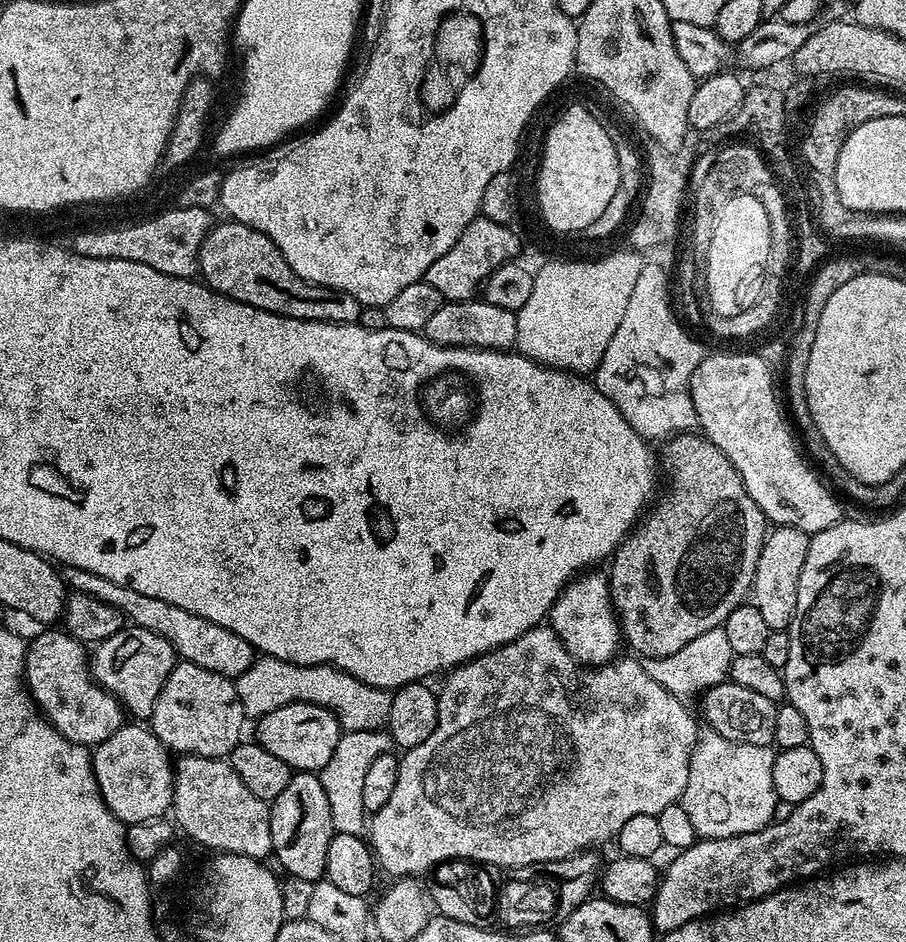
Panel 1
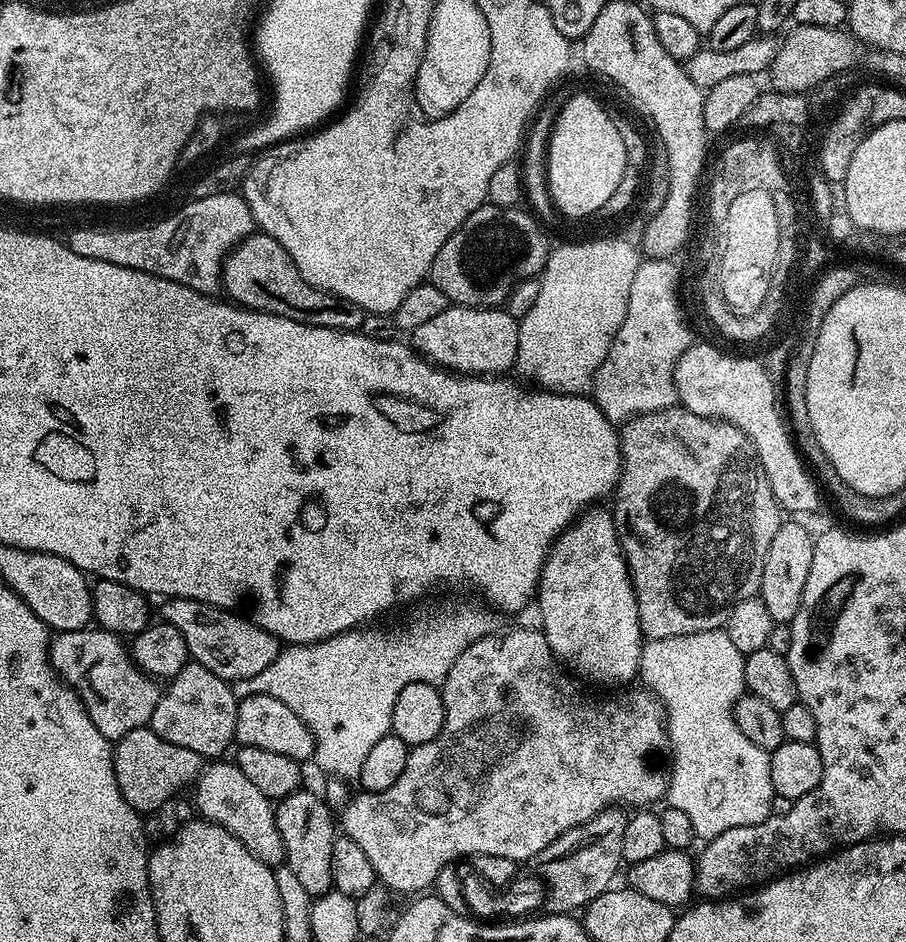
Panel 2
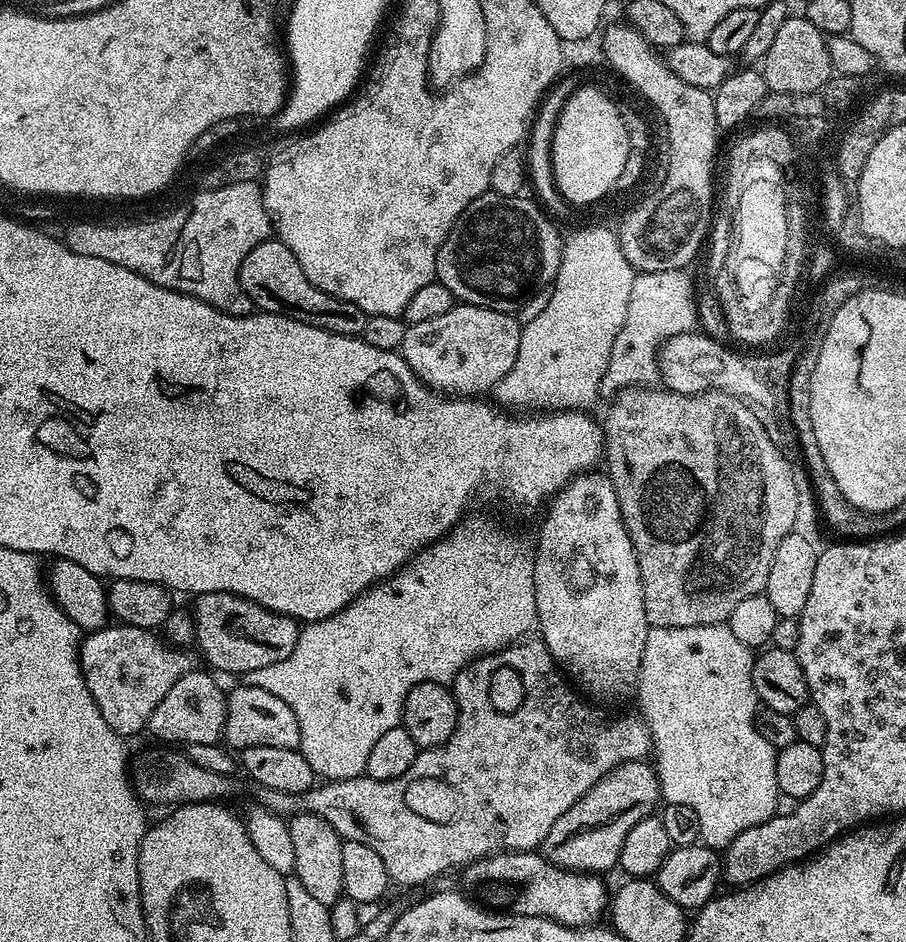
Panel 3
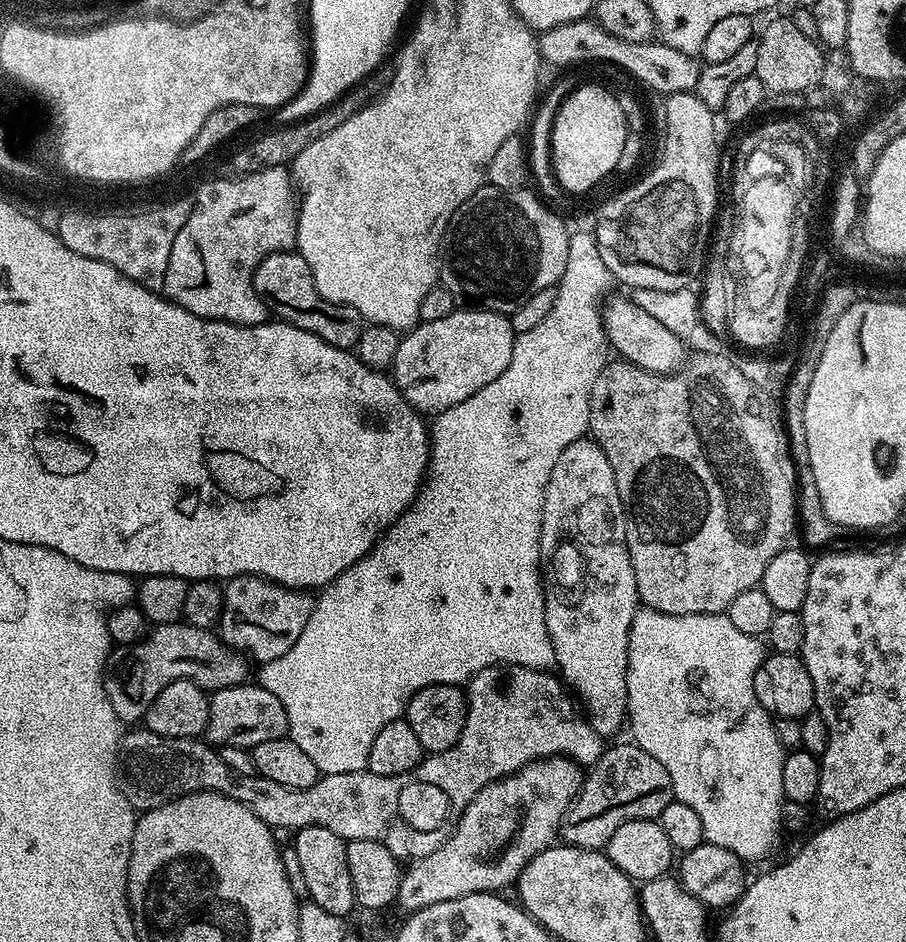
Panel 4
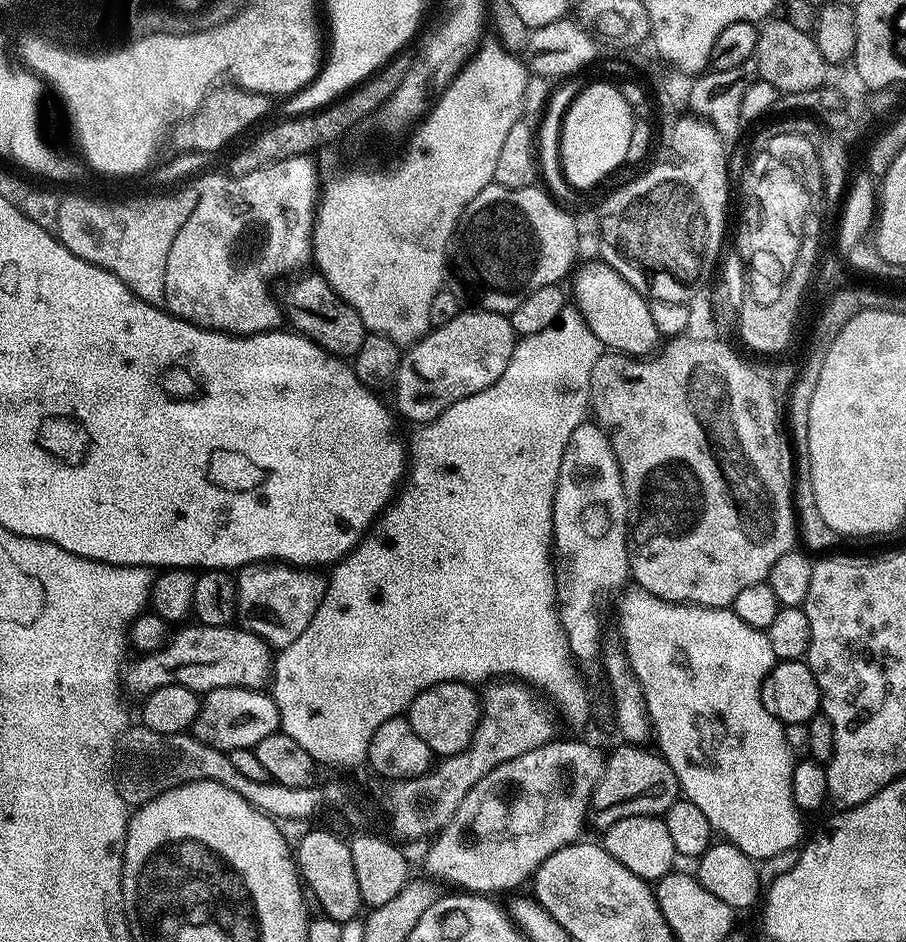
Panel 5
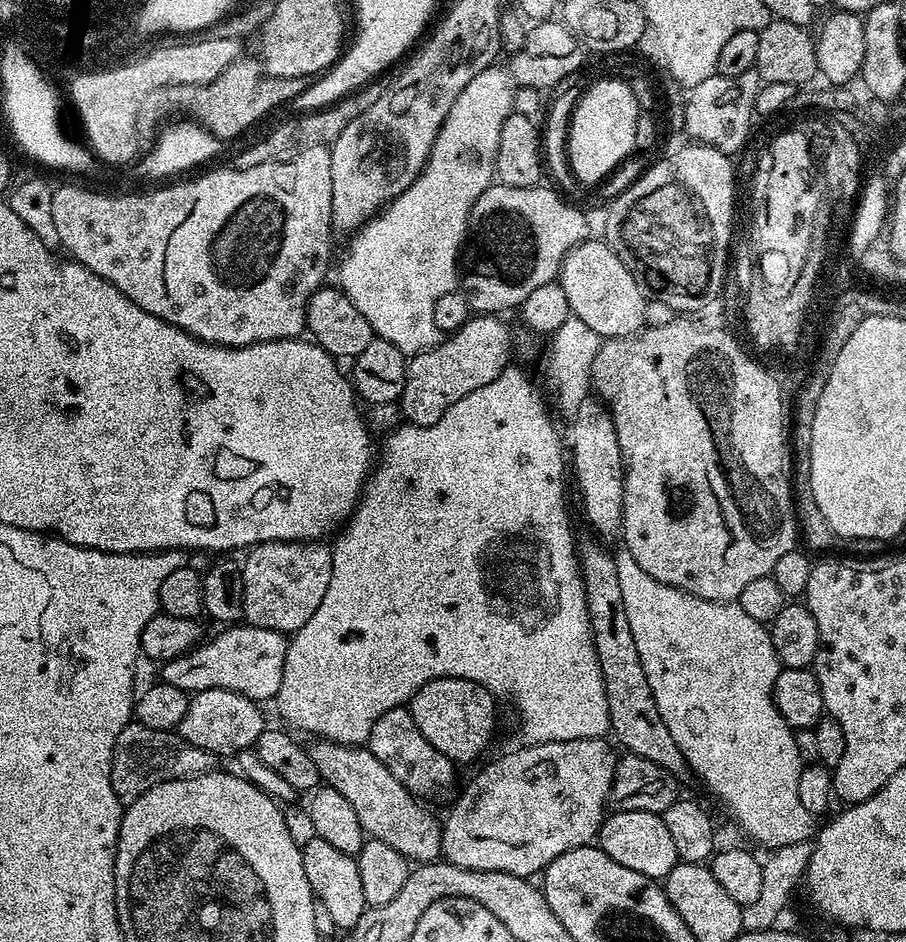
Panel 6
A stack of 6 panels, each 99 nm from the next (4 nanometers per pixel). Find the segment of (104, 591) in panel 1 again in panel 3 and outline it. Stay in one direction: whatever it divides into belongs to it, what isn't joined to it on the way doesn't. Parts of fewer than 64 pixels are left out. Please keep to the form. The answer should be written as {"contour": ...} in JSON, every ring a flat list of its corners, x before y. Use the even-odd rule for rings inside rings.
{"contour":[[201,592,195,597,196,639,199,655,208,659,207,667,220,672,247,674,262,670,262,666,274,666,282,658,290,658,294,646,298,646,301,625,291,616,283,616,263,608,258,602,236,596,233,592]]}

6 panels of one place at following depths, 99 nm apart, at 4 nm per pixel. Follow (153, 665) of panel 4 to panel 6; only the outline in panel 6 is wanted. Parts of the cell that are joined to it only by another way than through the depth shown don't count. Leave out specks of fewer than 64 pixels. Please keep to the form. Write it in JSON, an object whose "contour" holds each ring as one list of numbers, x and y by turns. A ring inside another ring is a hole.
{"contour":[[247,622,241,623,239,626,228,626,220,630,220,633,213,640,211,638,205,639,188,652,182,653,178,658,163,661,161,668,164,669,161,670,159,679,170,686,178,686,178,690,189,694,211,688,221,688,237,692,257,702,265,702,264,700,272,702,275,701,282,682,282,670,288,653,288,641,289,637,285,633,255,628]]}

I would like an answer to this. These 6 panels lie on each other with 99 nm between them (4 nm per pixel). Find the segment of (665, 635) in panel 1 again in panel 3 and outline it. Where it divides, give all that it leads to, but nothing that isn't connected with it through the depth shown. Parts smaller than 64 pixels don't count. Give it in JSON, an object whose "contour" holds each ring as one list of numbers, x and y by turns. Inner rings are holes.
{"contour":[[663,386,631,387,616,392,612,401,608,417,602,420,606,464,608,460,606,475,616,491,624,525,636,551,649,625,654,628,685,628,725,623,730,618,730,610,734,610,738,602,763,593,766,578,770,578,770,562,774,562,778,545,782,543,782,538,789,536,797,527,800,496,796,493,796,480,792,477,792,468,788,465,787,458,780,453,779,446,764,429,764,424,760,421,763,419,745,401,725,392,709,390,699,392,696,396,687,396,670,392]]}

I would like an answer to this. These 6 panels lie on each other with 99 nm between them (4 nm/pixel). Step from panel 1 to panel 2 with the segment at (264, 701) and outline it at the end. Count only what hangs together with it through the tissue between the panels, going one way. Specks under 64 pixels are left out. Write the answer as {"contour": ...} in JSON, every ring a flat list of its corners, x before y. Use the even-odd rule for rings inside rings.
{"contour":[[464,608,461,612,440,612,437,616,428,616,401,632,379,632,376,626,368,626,363,630,340,632,328,640,320,640,316,644,294,644,285,647,262,670,262,674,254,674,249,680,237,680,232,684,232,693,238,698,251,696,257,692,270,698,278,698,278,702,286,702,302,722,310,730,316,740,314,764,317,764,329,777,352,782,359,777,362,761,370,749,389,735,392,730,392,711,394,702,398,702,398,694,402,694,410,682,426,682,437,686,443,685,446,674,450,674,450,666,458,662,462,650,483,636,489,635,488,612,484,608]]}

